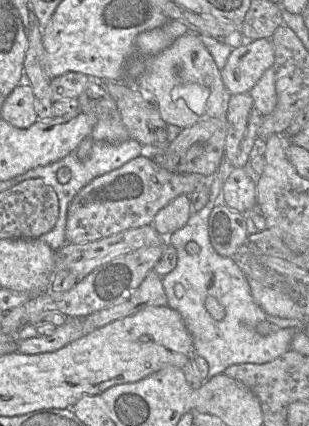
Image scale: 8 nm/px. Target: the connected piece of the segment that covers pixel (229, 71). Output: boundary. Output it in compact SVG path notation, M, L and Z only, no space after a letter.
M271 38L256 39L233 49L221 70L228 93L249 93L264 72L273 66L274 60L275 52Z

